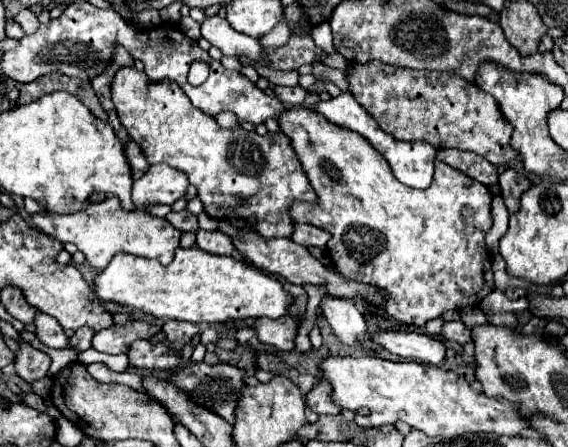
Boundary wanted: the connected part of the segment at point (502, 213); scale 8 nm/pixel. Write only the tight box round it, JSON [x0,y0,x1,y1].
[485,193,510,257]

